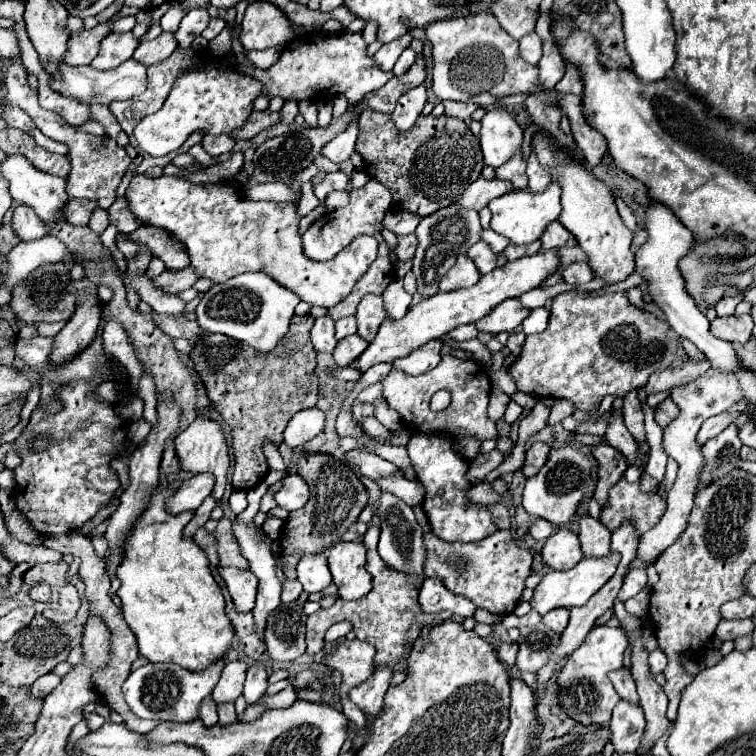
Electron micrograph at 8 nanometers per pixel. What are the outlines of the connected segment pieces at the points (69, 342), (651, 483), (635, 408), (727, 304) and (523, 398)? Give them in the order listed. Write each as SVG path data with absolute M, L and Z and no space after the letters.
M87 296L83 302L79 302L67 326L53 338L53 348L47 362L61 364L77 356L77 352L83 352L97 334L101 322L99 314L101 308L95 296Z
M645 470L641 472L639 484L641 484L641 490L643 490L645 494L655 494L655 492L657 492L657 480L655 480L653 476L649 476Z
M637 390L629 392L625 396L625 404L623 404L623 420L627 430L631 432L631 436L635 438L637 444L645 442L645 424L643 424L643 410L641 410L641 402L637 400Z
M743 294L733 296L733 298L721 298L719 304L723 304L723 308L717 308L717 316L731 316L735 312L735 306L741 302Z
M518 391L515 393L511 399L519 404L523 409L531 410L537 403L536 396L531 394L526 394L524 392Z

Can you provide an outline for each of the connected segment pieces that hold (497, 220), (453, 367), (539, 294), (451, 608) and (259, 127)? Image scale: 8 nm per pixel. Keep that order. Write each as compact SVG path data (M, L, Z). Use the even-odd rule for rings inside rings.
M551 182L549 188L545 190L545 194L541 196L531 196L529 190L513 190L507 192L495 200L491 200L487 204L487 208L491 210L491 230L495 230L497 234L509 238L511 244L529 244L539 240L539 236L545 232L547 224L551 224L553 220L559 218L561 212L561 202L559 202L559 194L561 188Z
M443 356L439 366L427 374L409 376L401 370L391 370L383 384L385 402L397 410L405 424L413 424L407 428L421 428L421 430L447 430L457 436L475 436L479 440L497 438L495 422L487 418L487 402L489 402L489 376L487 372L473 360L461 360L457 356ZM437 390L451 392L451 404L443 412L431 412L429 400ZM423 424L423 426L419 426Z
M557 284L557 286L553 286L553 288L547 288L547 290L543 290L543 288L533 288L533 290L529 290L529 292L525 292L525 294L521 294L519 296L519 302L523 304L523 308L529 308L529 310L533 310L533 308L541 308L543 304L545 304L545 300L549 300L549 298L553 298L557 292L565 292L565 290L571 290L573 286L569 286L569 284Z
M425 578L419 592L419 604L425 614L439 614L445 610L461 618L471 618L475 614L475 604L471 600L449 592L447 588L443 588L441 580L433 578Z
M269 110L265 112L251 112L251 116L247 118L247 122L239 128L239 132L229 134L233 140L251 140L255 134L263 132L265 128L277 124L279 114L271 114Z

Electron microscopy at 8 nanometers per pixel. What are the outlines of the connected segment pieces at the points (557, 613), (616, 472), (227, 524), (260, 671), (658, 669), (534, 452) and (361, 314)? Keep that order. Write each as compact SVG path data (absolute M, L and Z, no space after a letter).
M555 608L555 610L551 610L543 616L545 626L549 626L553 632L559 632L559 634L565 630L567 620L569 620L569 610L567 608Z
M609 444L595 446L593 456L599 462L599 482L595 488L595 500L601 508L605 508L609 500L609 490L623 478L623 472L627 470L627 460Z
M221 518L217 530L213 532L217 538L217 552L219 552L219 566L235 566L235 568L249 568L245 558L239 552L237 540L233 540L233 530L231 530L231 520Z
M253 664L247 670L247 678L245 678L245 690L243 690L243 698L247 704L257 702L267 690L267 672L263 664Z
M657 648L655 652L649 654L649 668L651 668L651 674L661 674L667 666L667 656Z
M535 442L529 450L527 450L527 458L525 458L525 466L523 466L523 474L529 478L529 476L535 476L537 470L545 464L547 460L547 454L549 454L549 444L545 442Z
M367 294L359 306L357 306L357 334L361 338L365 338L367 342L375 338L377 334L377 328L379 324L387 318L387 310L383 306L383 296L377 296L377 294Z

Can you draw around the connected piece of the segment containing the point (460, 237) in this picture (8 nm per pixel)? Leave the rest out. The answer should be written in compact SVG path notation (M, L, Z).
M455 204L421 218L421 222L415 230L415 234L419 238L419 246L417 246L417 252L413 258L413 274L417 278L417 292L423 294L425 298L431 294L437 294L439 280L453 266L457 256L465 254L465 248L469 248L469 244L475 244L479 240L479 232L481 232L479 214L475 210L457 208Z

